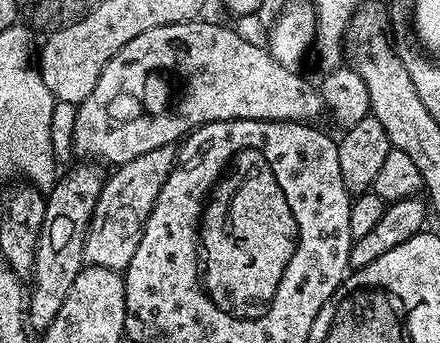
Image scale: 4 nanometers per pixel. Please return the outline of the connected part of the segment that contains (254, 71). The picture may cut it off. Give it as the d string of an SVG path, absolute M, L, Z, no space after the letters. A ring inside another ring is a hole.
M207 19L153 26L153 30L145 30L145 34L137 34L137 38L125 42L125 46L109 58L89 98L82 100L74 109L69 135L76 157L79 155L79 158L91 162L118 166L133 162L149 150L157 150L157 146L182 141L201 124L222 120L315 122L322 112L324 115L325 105L314 83L311 85L309 81L302 80L296 69L281 66L262 43L254 44L241 33Z

